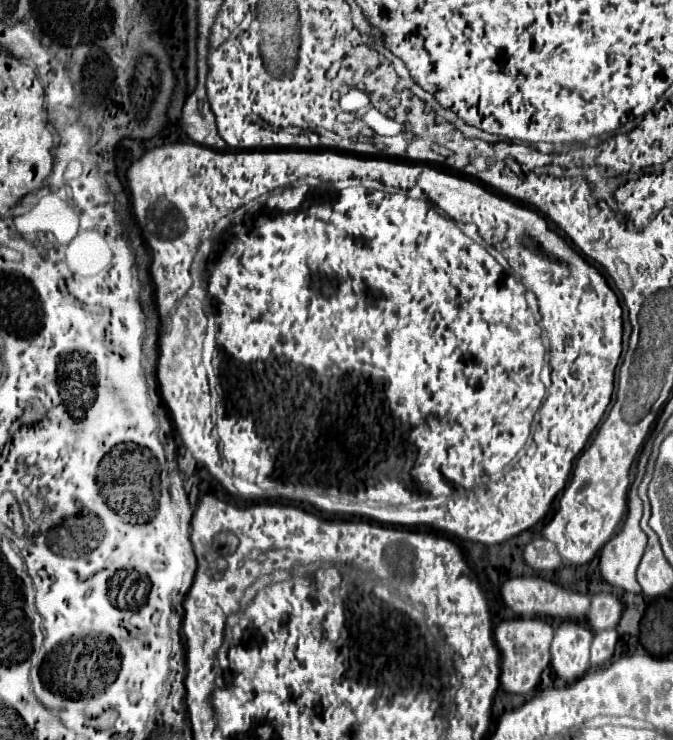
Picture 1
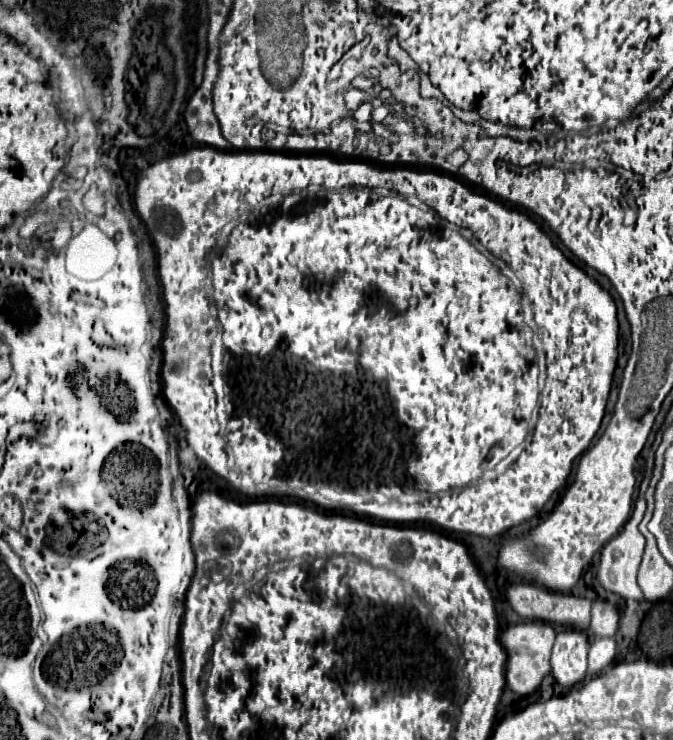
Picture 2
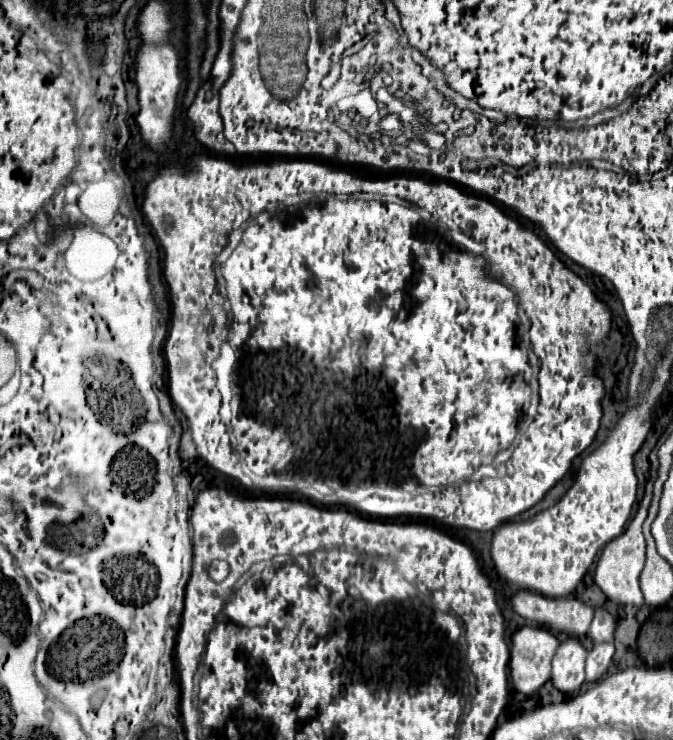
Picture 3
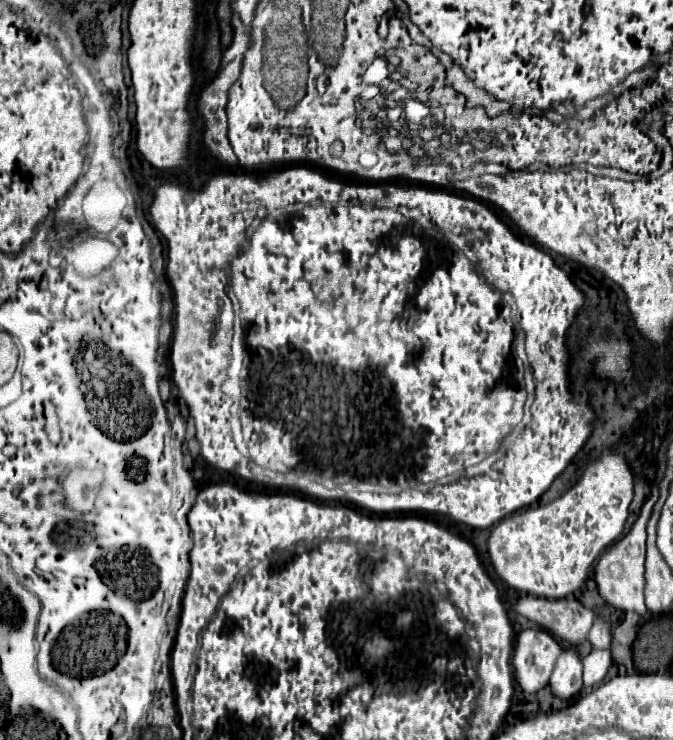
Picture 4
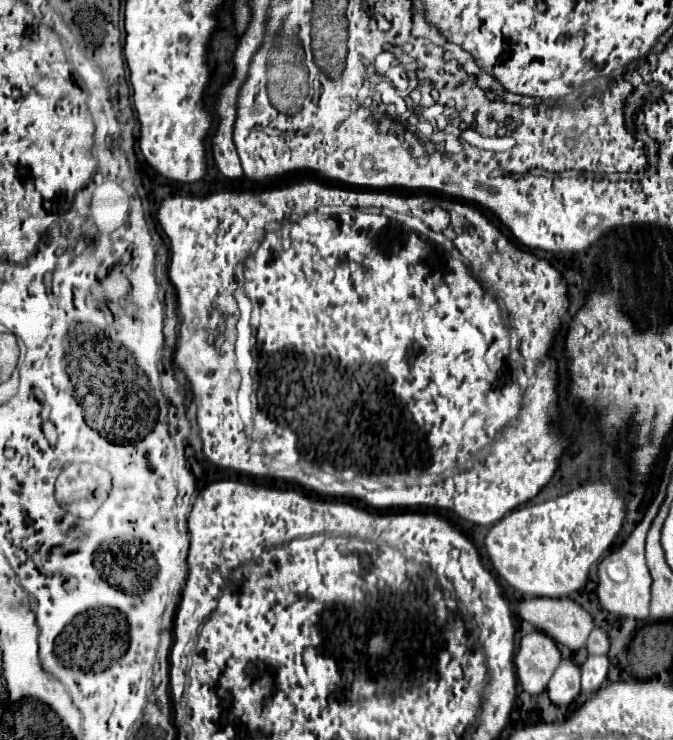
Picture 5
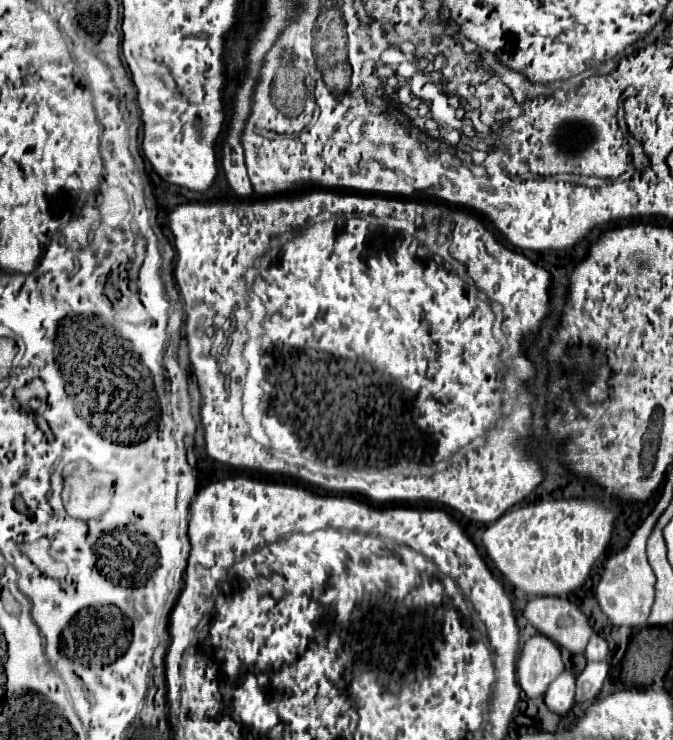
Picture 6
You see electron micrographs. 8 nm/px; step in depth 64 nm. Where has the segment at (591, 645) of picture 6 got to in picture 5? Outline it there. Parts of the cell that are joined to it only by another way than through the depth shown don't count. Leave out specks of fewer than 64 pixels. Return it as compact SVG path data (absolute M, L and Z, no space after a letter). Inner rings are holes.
M594 628L590 632L590 638L588 638L588 652L590 654L606 654L610 648L610 642L608 642L608 636L602 628Z

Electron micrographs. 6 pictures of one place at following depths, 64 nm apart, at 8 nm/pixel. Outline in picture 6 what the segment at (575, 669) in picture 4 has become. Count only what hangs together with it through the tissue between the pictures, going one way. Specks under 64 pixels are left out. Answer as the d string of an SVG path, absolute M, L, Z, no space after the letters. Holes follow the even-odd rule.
M564 670L546 690L544 700L548 708L556 714L566 714L572 704L574 704L574 694L576 694L576 674L570 670Z

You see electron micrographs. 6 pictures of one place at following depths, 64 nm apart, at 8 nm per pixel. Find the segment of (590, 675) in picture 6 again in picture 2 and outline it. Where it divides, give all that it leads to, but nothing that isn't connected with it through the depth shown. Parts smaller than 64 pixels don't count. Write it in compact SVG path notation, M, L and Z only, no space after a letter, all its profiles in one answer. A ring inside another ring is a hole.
M594 638L588 656L588 672L600 674L606 666L612 664L616 654L616 640L614 638Z

